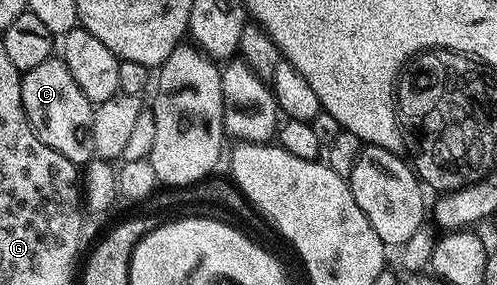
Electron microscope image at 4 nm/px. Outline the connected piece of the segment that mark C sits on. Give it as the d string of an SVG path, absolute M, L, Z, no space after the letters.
M50 56L38 68L30 68L23 71L20 79L20 103L24 114L28 117L36 139L49 146L66 160L77 164L89 161L90 150L80 139L80 130L87 131L92 120L93 103L74 85L71 74L68 73L67 63L56 56Z

